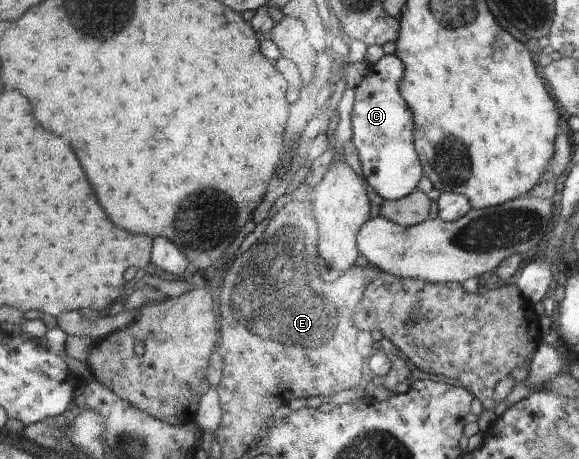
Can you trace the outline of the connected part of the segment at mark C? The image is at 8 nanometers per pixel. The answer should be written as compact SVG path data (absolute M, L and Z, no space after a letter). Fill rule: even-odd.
M384 55L376 64L371 64L368 67L367 74L363 77L363 80L355 87L355 94L354 94L354 103L352 106L352 113L351 113L351 122L352 122L352 138L353 144L355 144L355 148L357 148L357 154L359 154L359 158L362 164L363 169L363 176L365 176L365 180L368 180L369 186L384 198L384 200L399 200L404 196L407 196L410 192L413 192L415 189L418 188L417 183L421 180L422 177L422 166L419 162L418 154L415 150L414 145L414 120L412 112L408 107L408 104L405 102L405 99L401 96L399 82L403 78L405 74L405 65L397 56L395 55Z

